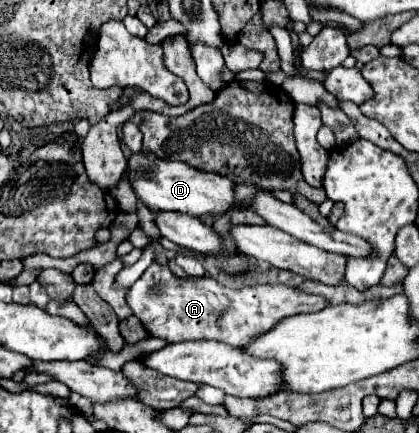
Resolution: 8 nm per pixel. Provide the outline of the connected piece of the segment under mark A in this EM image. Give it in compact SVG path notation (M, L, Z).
M152 262L130 288L128 304L132 312L142 320L150 336L168 342L220 340L232 346L250 344L288 316L302 312L320 312L322 308L330 306L324 296L306 294L300 288L286 284L246 286L240 290L232 290L212 278L180 280L170 272L168 266L160 266L156 262Z

